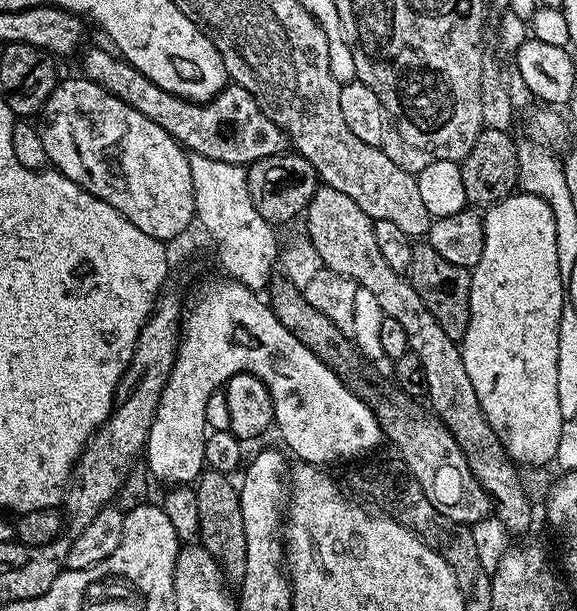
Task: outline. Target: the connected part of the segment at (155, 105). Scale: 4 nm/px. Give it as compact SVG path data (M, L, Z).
M107 47L87 48L83 49L84 57L80 60L83 79L102 86L122 102L134 106L134 110L150 118L150 122L158 122L158 126L162 126L162 130L166 130L166 134L173 136L180 147L189 153L247 166L255 160L274 156L285 147L284 131L260 109L255 98L242 86L229 83L213 100L195 104L193 100L184 100L181 96L162 90L162 86L150 82L146 74L139 72L115 51Z

